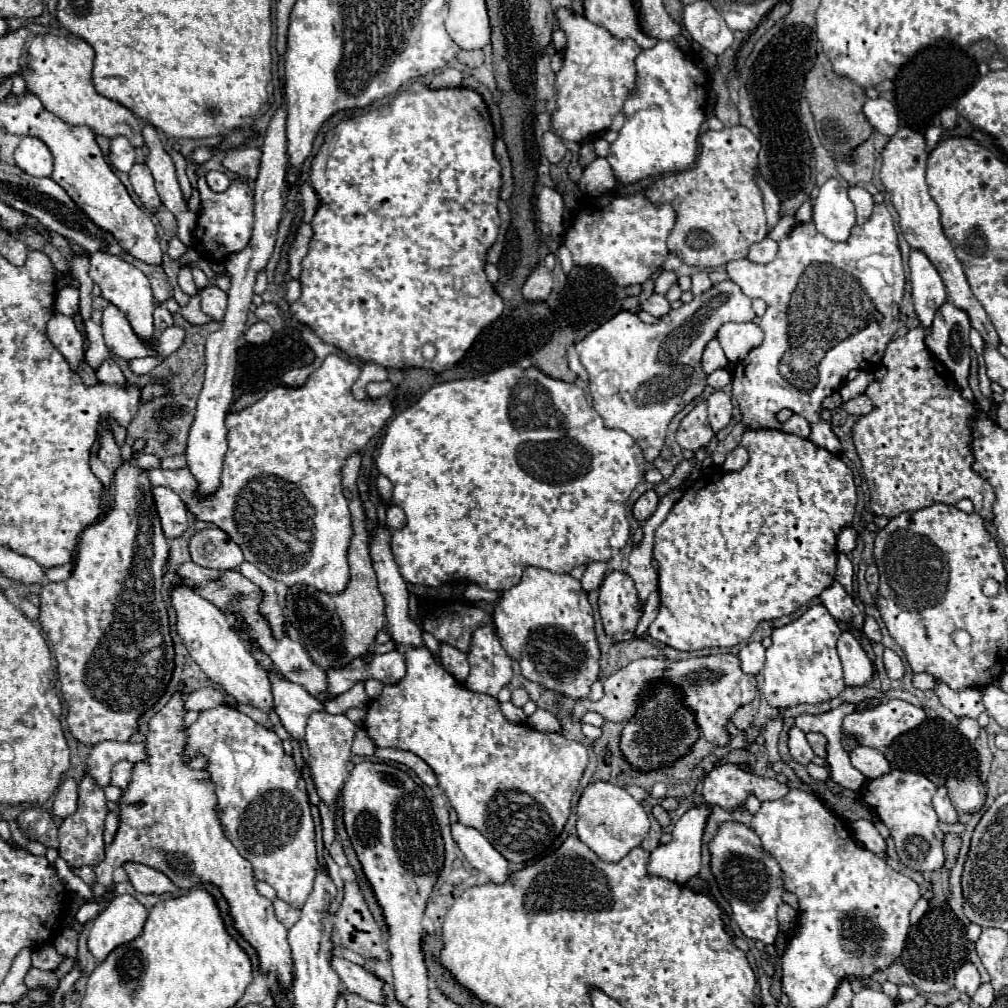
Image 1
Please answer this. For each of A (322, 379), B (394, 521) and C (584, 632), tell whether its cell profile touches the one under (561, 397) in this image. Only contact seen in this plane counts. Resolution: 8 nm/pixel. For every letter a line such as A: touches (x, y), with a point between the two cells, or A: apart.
A: touches (387, 423)
B: touches (404, 515)
C: touches (534, 567)

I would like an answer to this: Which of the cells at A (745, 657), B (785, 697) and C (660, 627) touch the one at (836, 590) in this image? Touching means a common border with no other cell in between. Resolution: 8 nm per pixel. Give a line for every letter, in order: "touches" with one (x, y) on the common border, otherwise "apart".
A: apart
B: touches (829, 613)
C: touches (825, 589)

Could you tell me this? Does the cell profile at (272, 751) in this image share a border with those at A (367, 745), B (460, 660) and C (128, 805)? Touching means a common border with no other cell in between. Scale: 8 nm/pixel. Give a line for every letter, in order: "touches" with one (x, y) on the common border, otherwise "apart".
A: apart
B: apart
C: touches (216, 802)

